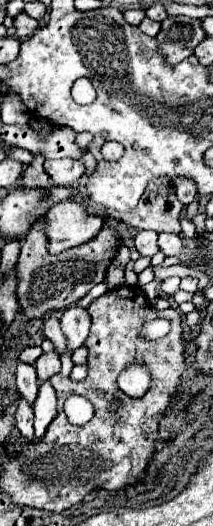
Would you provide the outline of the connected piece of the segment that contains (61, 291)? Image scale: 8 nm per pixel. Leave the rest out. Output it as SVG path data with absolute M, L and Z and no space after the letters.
M39 218L25 240L21 242L21 254L17 262L17 274L19 274L19 304L27 318L39 318L45 312L63 310L71 304L75 304L79 298L83 298L95 284L103 282L105 270L115 256L119 236L113 228L103 228L91 242L71 248L69 254L53 256L47 252L47 234L45 234L45 220Z

